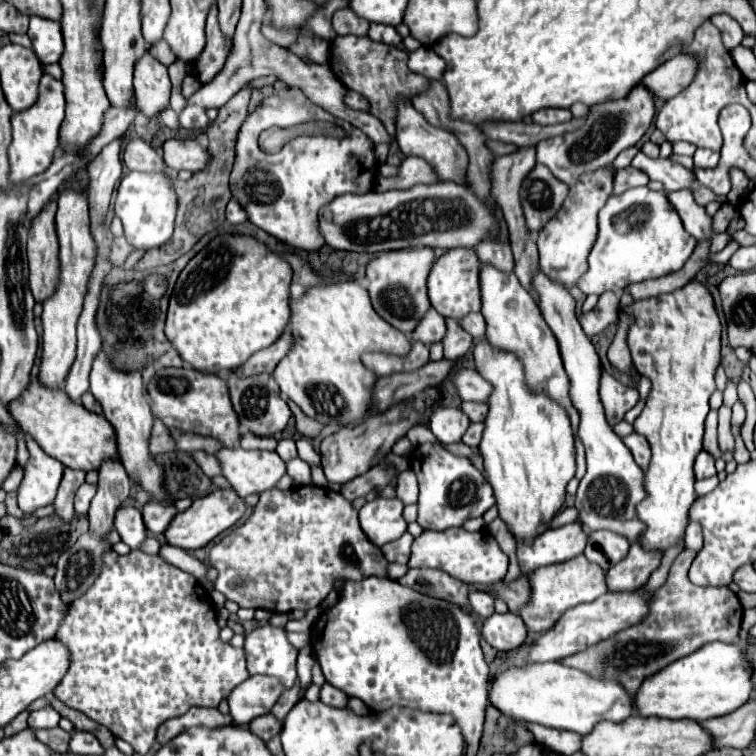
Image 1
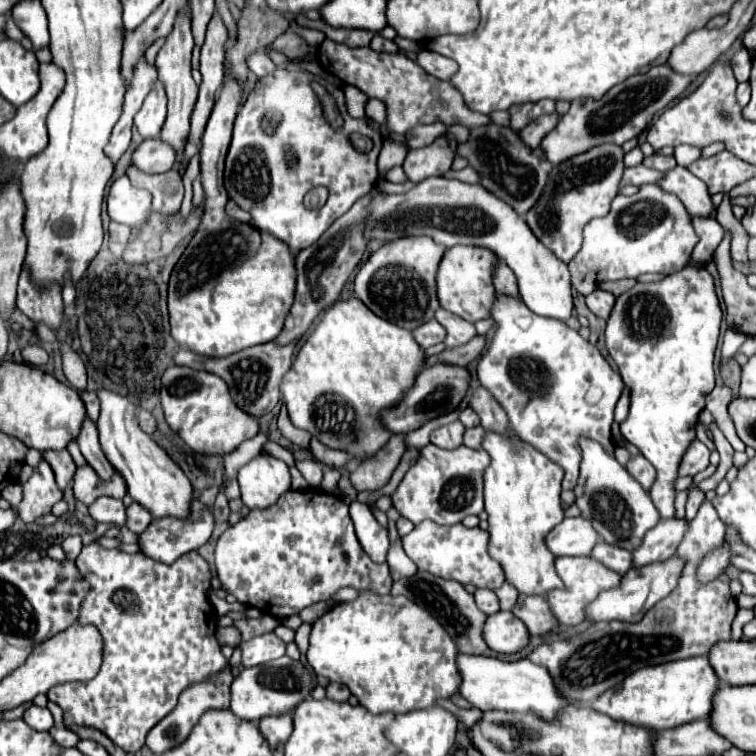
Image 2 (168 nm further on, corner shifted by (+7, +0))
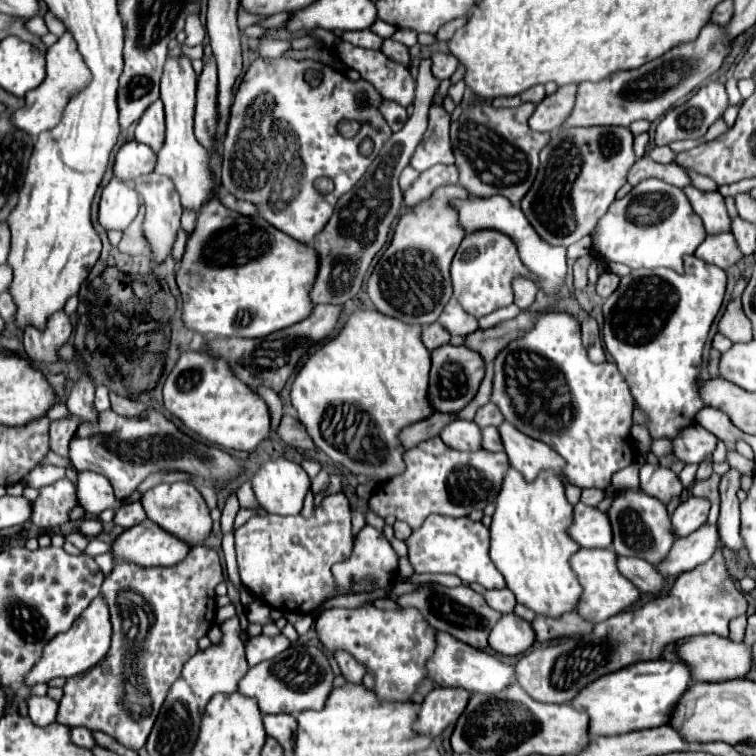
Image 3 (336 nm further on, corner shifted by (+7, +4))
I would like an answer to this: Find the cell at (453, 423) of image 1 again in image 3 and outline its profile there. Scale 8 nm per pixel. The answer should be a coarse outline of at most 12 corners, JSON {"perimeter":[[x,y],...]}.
{"perimeter":[[454,420],[440,438],[454,450],[480,450],[478,426]]}

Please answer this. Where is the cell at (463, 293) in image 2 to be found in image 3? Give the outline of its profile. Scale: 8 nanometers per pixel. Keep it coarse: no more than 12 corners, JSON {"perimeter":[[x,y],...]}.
{"perimeter":[[464,236],[450,266],[454,298],[482,318],[530,278],[514,242]]}

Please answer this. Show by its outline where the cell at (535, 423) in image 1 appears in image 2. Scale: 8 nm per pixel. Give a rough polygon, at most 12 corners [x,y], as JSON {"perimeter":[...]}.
{"perimeter":[[486,432],[488,554],[520,594],[560,590],[546,534],[564,472]]}

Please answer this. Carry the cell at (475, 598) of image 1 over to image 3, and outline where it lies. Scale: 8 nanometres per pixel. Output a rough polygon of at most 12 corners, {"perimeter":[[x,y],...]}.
{"perimeter":[[508,588],[486,590],[484,600],[490,608],[508,614],[516,598]]}

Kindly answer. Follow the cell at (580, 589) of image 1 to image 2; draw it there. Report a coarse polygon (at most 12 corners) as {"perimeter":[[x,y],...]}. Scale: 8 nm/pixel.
{"perimeter":[[592,556],[556,558],[566,590],[548,598],[564,626],[586,620],[586,606],[622,578]]}

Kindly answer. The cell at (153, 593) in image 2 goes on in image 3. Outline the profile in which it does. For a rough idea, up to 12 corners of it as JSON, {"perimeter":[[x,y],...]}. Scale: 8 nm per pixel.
{"perimeter":[[218,554],[112,558],[112,646],[58,722],[138,750],[216,620]]}

